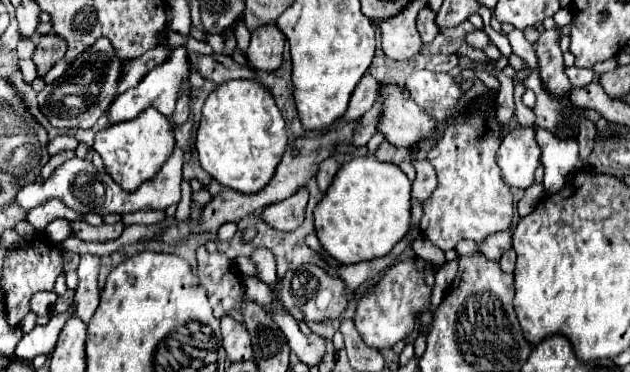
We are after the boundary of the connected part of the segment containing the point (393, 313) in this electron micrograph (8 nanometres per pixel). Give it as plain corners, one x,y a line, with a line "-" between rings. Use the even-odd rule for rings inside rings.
407,258
393,264
375,286
371,286
357,302
355,308
355,328
363,336
365,344
373,348
391,348
395,342
405,340
415,330
415,318
431,308
431,292
433,292
433,272
435,268
421,258

